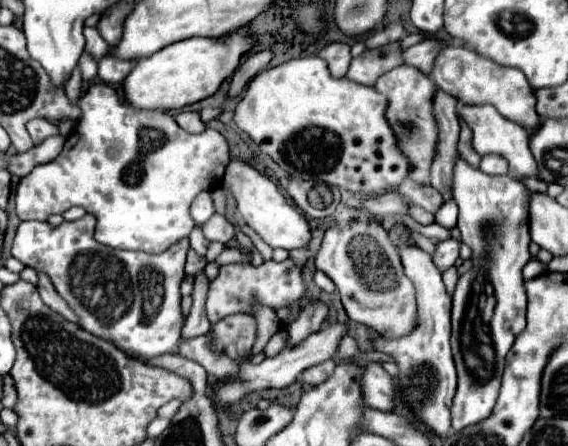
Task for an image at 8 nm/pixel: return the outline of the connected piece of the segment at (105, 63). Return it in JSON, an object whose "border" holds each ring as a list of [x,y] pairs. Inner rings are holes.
{"border":[[[107,54],[105,58],[99,60],[99,78],[107,84],[119,84],[127,78],[131,68],[133,64],[129,60],[121,60],[113,54]]]}

